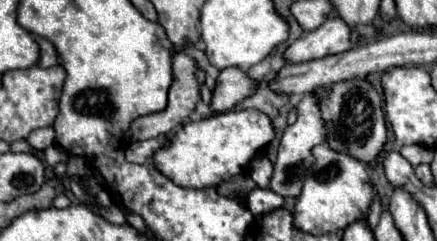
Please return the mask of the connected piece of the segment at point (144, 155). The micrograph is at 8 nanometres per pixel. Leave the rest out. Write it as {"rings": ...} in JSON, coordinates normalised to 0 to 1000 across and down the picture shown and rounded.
{"rings":[[[362,577],[297,593],[293,618],[288,618],[288,668],[297,668],[297,676],[343,676],[348,635],[366,610],[375,610],[375,602],[380,602],[380,585],[362,585]]]}

